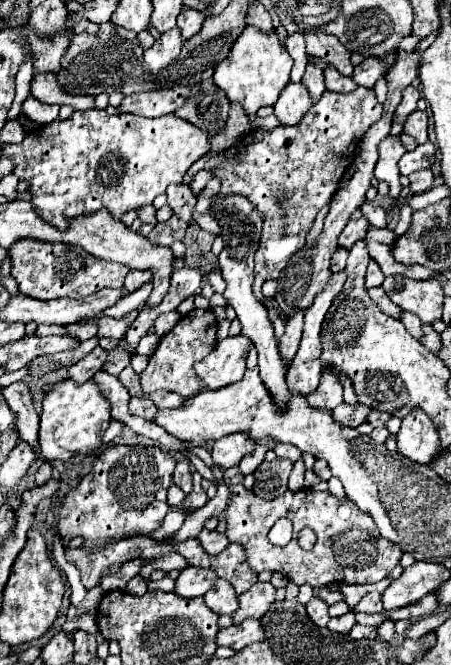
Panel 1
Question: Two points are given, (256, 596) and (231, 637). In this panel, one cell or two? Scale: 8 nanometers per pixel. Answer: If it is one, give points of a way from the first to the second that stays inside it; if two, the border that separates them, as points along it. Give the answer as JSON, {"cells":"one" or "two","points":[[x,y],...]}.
{"cells":"two","points":[[234,624],[241,625],[241,623],[243,623],[243,621],[246,621],[247,619],[260,620]]}

